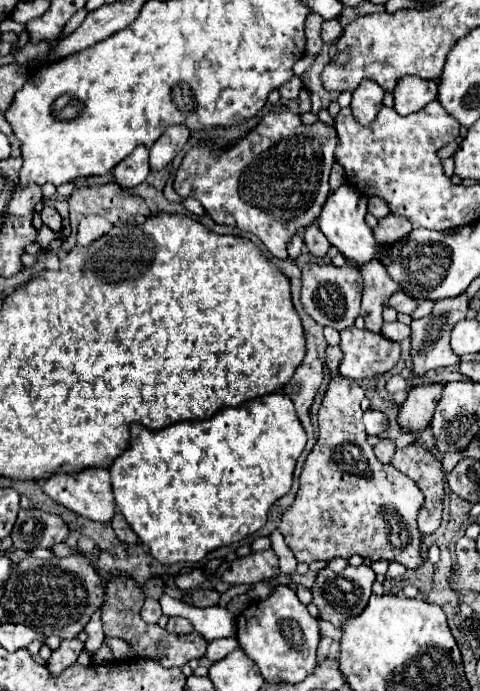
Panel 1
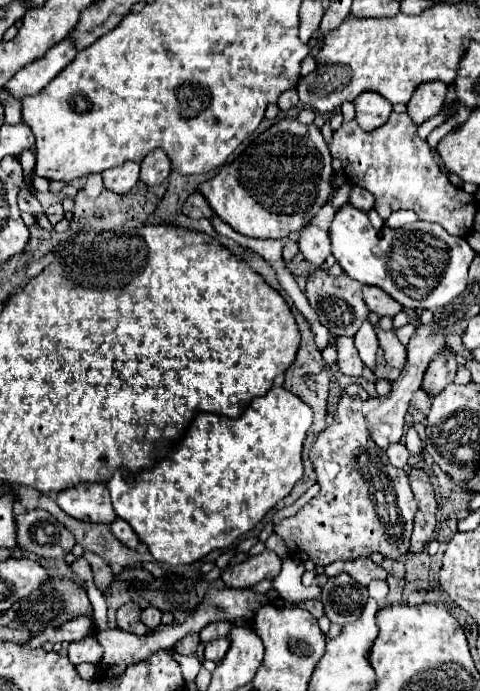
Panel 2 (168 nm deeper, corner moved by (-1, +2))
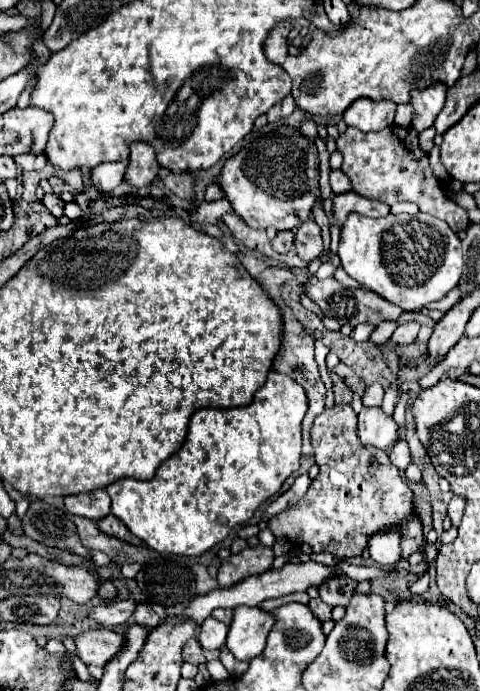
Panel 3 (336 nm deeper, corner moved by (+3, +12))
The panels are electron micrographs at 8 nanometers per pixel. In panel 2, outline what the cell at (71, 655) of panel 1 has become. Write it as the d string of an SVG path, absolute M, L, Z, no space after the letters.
M85 636L77 642L71 642L67 646L67 656L73 664L81 664L81 662L93 662L93 664L99 664L101 662L101 656L103 656L103 650L101 646L97 644L97 640L93 636Z

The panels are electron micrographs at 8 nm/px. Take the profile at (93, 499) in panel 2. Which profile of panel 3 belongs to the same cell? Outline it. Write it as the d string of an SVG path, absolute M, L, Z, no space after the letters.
M93 490L85 494L73 494L65 498L65 510L89 520L101 520L111 510L111 500L105 490Z

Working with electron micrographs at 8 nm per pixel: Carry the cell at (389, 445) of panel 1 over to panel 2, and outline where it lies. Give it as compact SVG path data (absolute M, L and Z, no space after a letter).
M393 444L393 446L389 446L389 450L385 450L385 452L387 452L387 458L389 458L389 462L391 462L393 466L403 468L403 466L407 464L409 450L407 450L403 444Z

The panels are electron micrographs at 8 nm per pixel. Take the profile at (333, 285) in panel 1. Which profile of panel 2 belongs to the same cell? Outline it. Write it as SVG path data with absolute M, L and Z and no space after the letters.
M315 270L307 276L305 294L307 294L309 304L317 312L319 322L325 328L329 328L329 332L333 336L353 336L359 330L359 326L363 324L363 320L367 320L367 316L369 316L369 308L361 300L361 288L363 288L363 284L349 278L347 274L329 276L323 270Z

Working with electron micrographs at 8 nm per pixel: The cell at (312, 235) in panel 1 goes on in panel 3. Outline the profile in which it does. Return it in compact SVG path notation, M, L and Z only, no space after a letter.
M307 220L301 224L301 228L295 232L295 250L297 256L305 262L313 262L323 252L323 240L321 240L321 228L315 224L315 220Z

